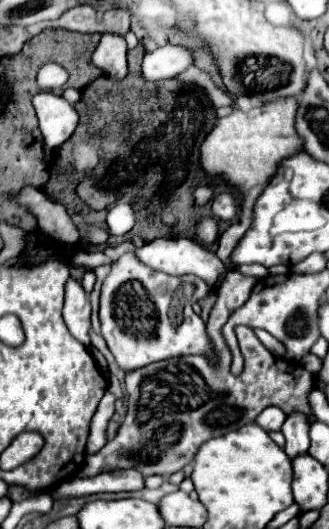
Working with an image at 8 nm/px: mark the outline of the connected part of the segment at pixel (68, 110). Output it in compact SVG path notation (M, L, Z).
M52 91L36 93L32 103L38 115L44 143L48 149L54 151L72 137L79 123L79 115L72 103L68 103L62 95Z

